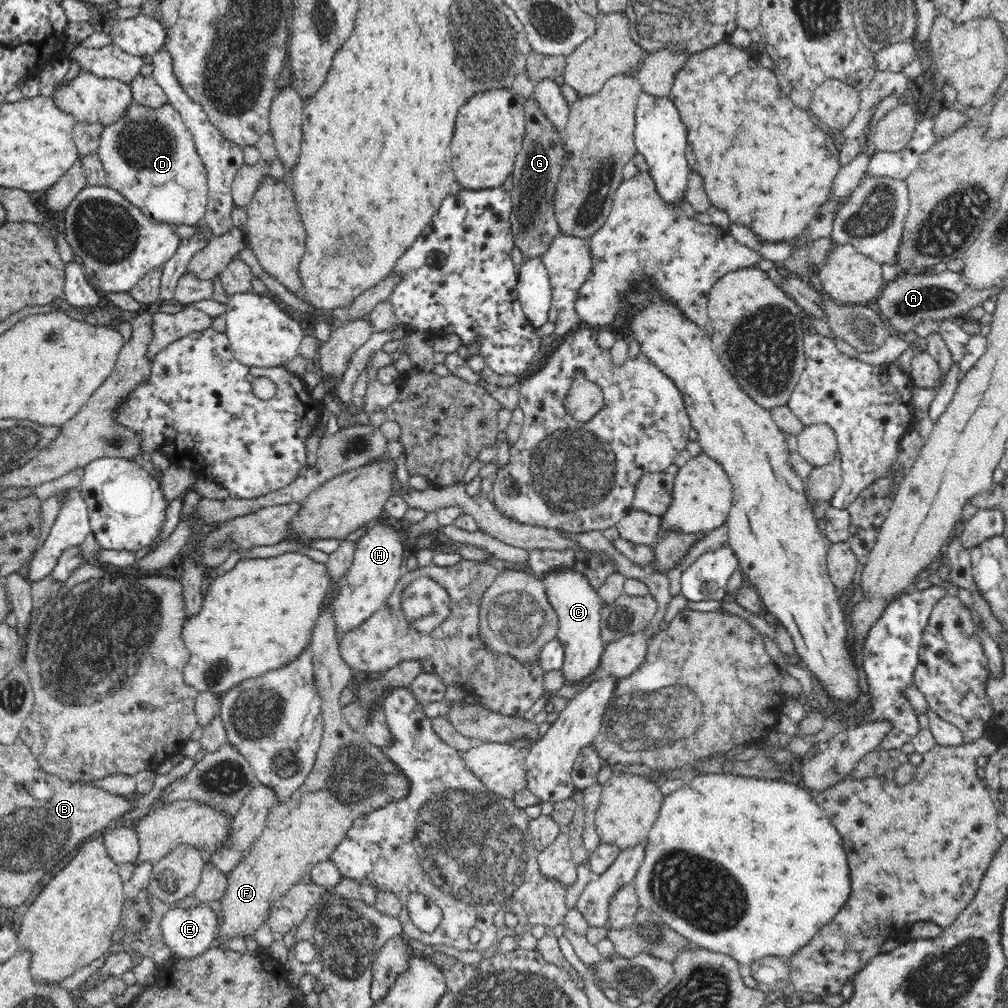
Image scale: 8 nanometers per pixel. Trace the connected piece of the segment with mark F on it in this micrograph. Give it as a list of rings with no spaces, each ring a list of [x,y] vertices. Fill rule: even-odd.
[[[343,541],[336,551],[328,555],[326,571],[330,577],[330,588],[325,595],[327,598],[318,612],[318,618],[314,622],[310,636],[309,650],[313,657],[315,687],[321,696],[321,713],[323,718],[323,740],[320,744],[320,752],[312,772],[307,776],[306,782],[287,801],[276,802],[269,810],[264,830],[256,839],[256,842],[246,852],[244,858],[227,874],[226,892],[218,900],[220,905],[220,923],[216,926],[215,949],[226,949],[226,944],[232,938],[255,938],[255,933],[266,924],[269,919],[271,908],[287,894],[289,888],[301,881],[301,878],[314,868],[320,861],[328,861],[329,856],[336,850],[336,846],[342,842],[352,822],[362,813],[373,809],[380,809],[394,800],[404,798],[408,792],[408,779],[396,769],[396,765],[384,755],[380,747],[368,743],[368,740],[360,734],[359,730],[353,729],[345,720],[341,704],[341,692],[352,681],[356,674],[355,670],[344,663],[340,657],[339,642],[336,632],[334,616],[334,600],[338,596],[340,584],[349,571],[353,562],[355,543]]]

